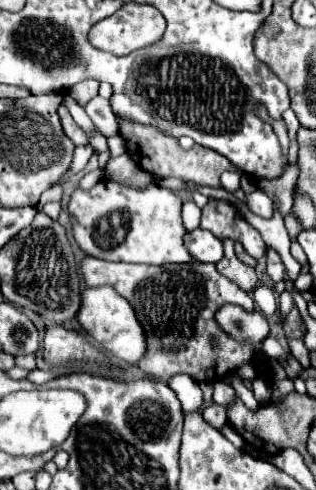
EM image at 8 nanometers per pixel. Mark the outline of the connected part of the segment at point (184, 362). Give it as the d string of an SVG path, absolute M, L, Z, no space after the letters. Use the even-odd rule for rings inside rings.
M85 255L79 263L79 273L83 275L87 287L115 287L119 283L117 291L131 303L145 331L147 351L143 359L139 359L137 367L153 379L169 381L171 377L185 373L197 383L223 381L229 373L247 365L253 357L253 343L237 341L227 335L215 321L215 315L227 303L235 303L253 313L255 303L235 283L219 275L213 263L171 263L155 267L111 263ZM213 335L217 339L217 345L209 343Z

